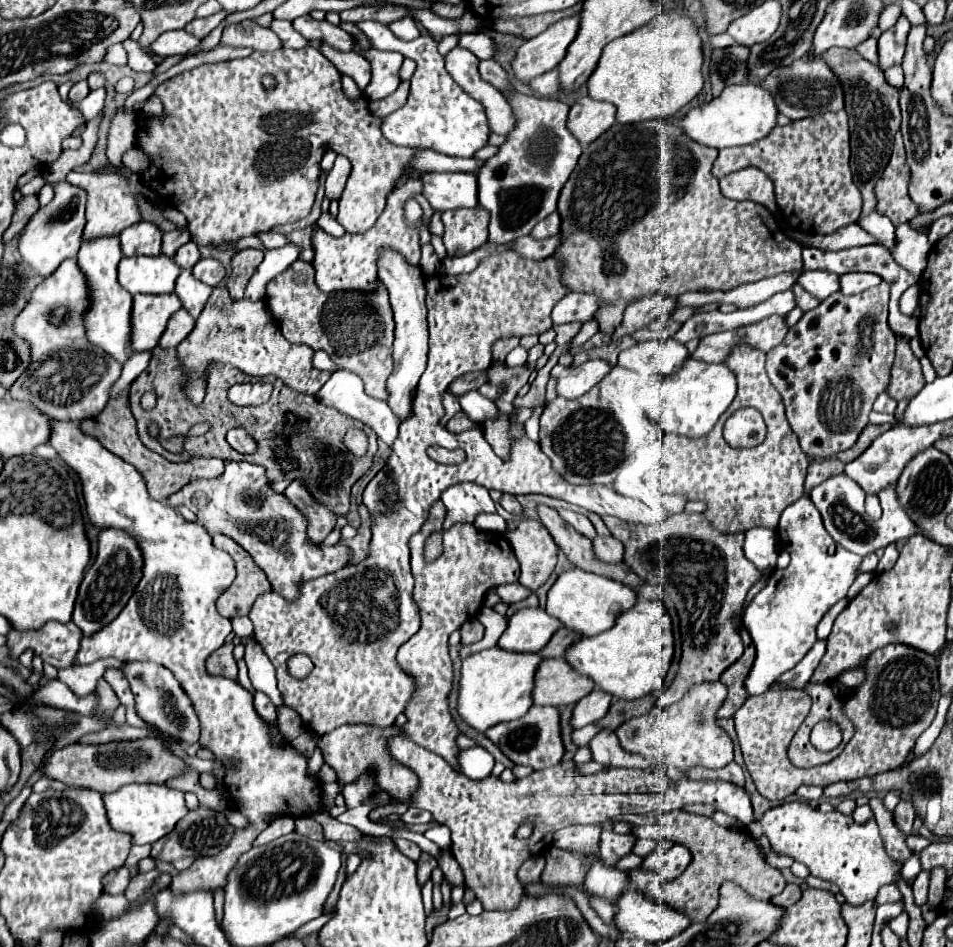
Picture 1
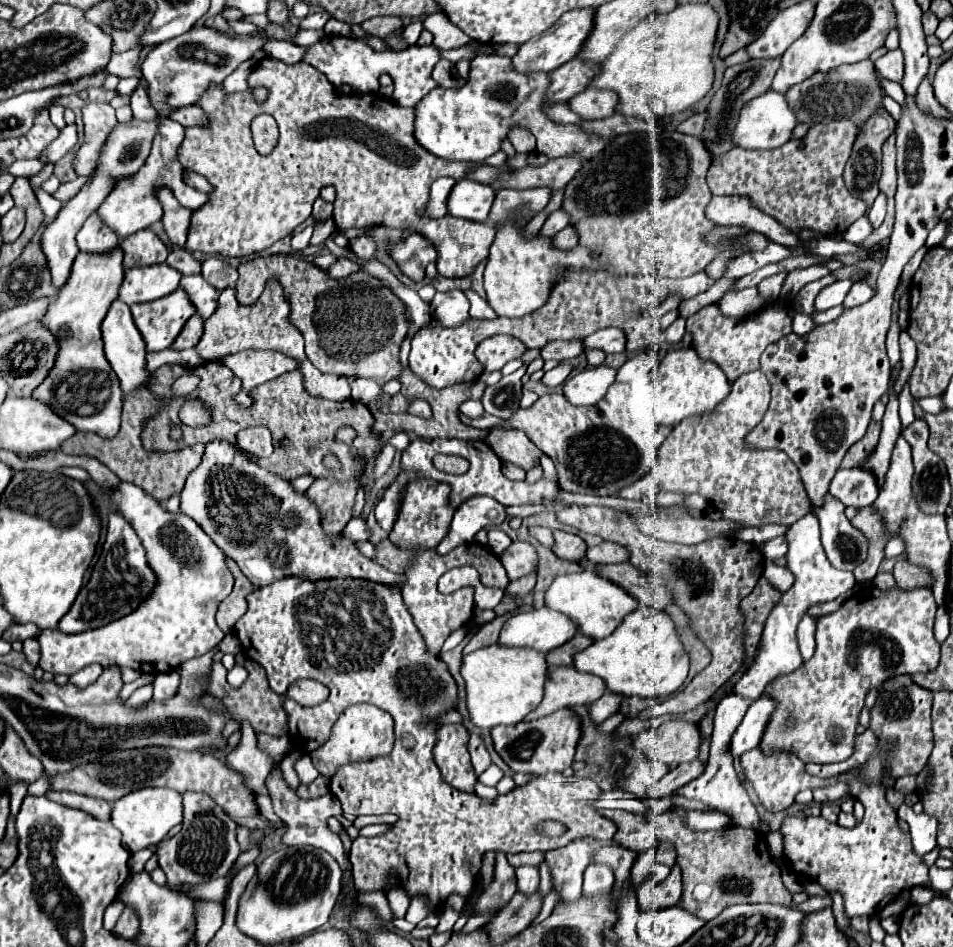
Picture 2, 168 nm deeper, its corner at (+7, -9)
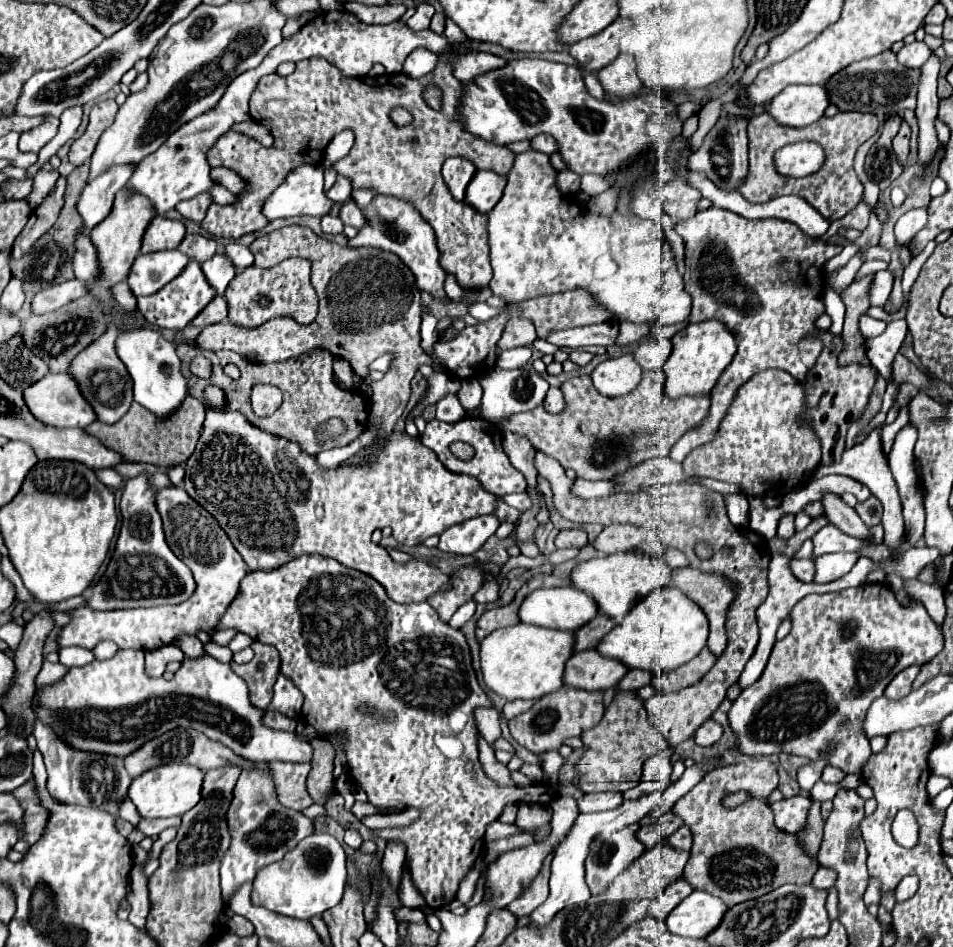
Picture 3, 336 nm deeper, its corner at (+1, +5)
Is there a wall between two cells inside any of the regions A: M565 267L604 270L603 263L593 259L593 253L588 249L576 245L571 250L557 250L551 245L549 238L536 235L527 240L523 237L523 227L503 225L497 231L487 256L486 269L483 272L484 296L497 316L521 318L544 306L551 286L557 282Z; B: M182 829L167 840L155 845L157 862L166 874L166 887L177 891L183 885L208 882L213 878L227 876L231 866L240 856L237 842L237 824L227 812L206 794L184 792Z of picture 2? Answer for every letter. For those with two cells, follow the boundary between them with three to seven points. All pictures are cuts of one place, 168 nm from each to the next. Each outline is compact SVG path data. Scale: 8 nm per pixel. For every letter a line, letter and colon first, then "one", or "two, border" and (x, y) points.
A: one
B: one

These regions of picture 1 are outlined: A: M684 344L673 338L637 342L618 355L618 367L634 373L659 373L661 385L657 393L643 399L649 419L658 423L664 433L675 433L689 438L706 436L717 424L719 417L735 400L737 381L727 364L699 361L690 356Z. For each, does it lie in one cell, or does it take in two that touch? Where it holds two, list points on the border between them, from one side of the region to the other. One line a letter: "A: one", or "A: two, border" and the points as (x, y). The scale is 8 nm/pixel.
A: two, border (689, 355), (679, 368), (666, 375)

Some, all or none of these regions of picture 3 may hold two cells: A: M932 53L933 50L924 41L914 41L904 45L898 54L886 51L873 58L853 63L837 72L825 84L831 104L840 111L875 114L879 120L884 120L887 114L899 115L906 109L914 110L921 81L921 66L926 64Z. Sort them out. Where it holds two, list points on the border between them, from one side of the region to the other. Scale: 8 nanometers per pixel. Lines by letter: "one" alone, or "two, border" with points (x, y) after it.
A: two, border (897, 54), (896, 58), (902, 64), (907, 67), (920, 69)

